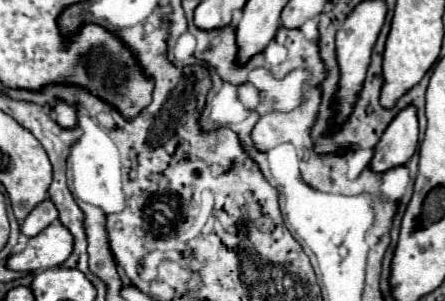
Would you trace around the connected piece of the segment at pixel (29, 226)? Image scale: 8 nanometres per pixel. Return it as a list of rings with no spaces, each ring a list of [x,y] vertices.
[[[45,199],[45,201],[41,201],[41,203],[27,215],[27,219],[21,223],[21,233],[27,235],[27,237],[35,237],[35,235],[41,233],[47,225],[51,225],[55,219],[57,219],[57,209],[55,209],[55,205],[53,205],[49,199]]]

